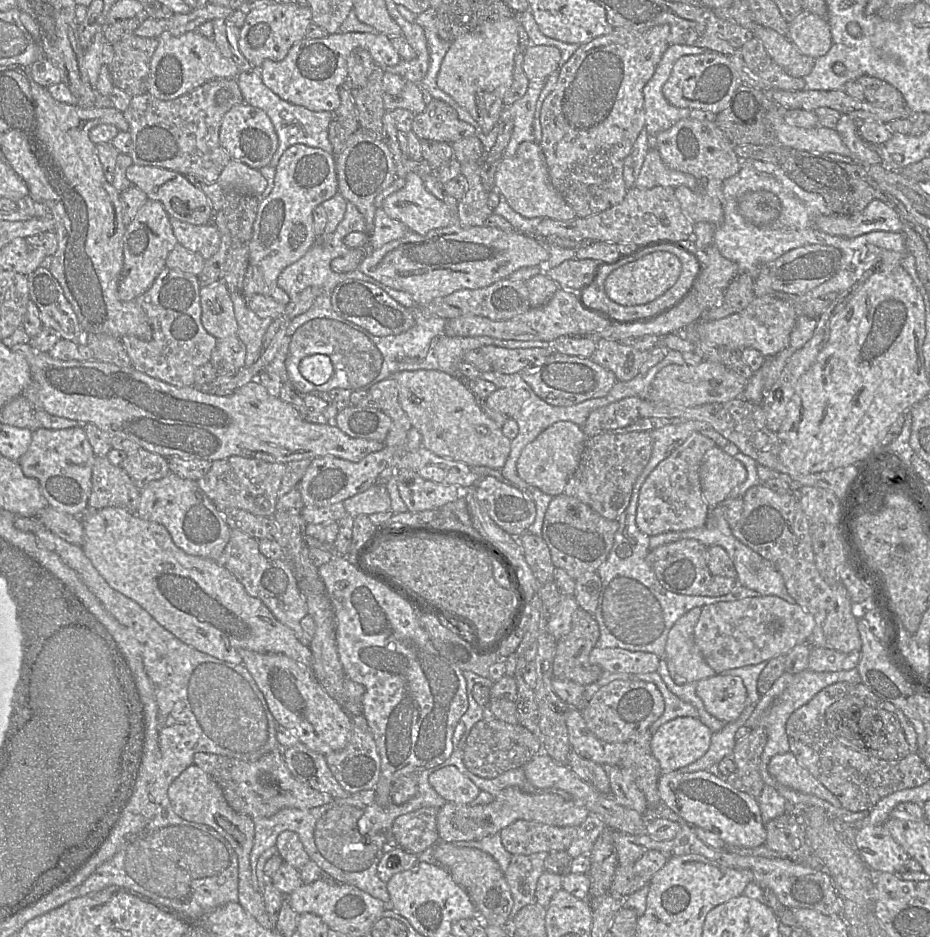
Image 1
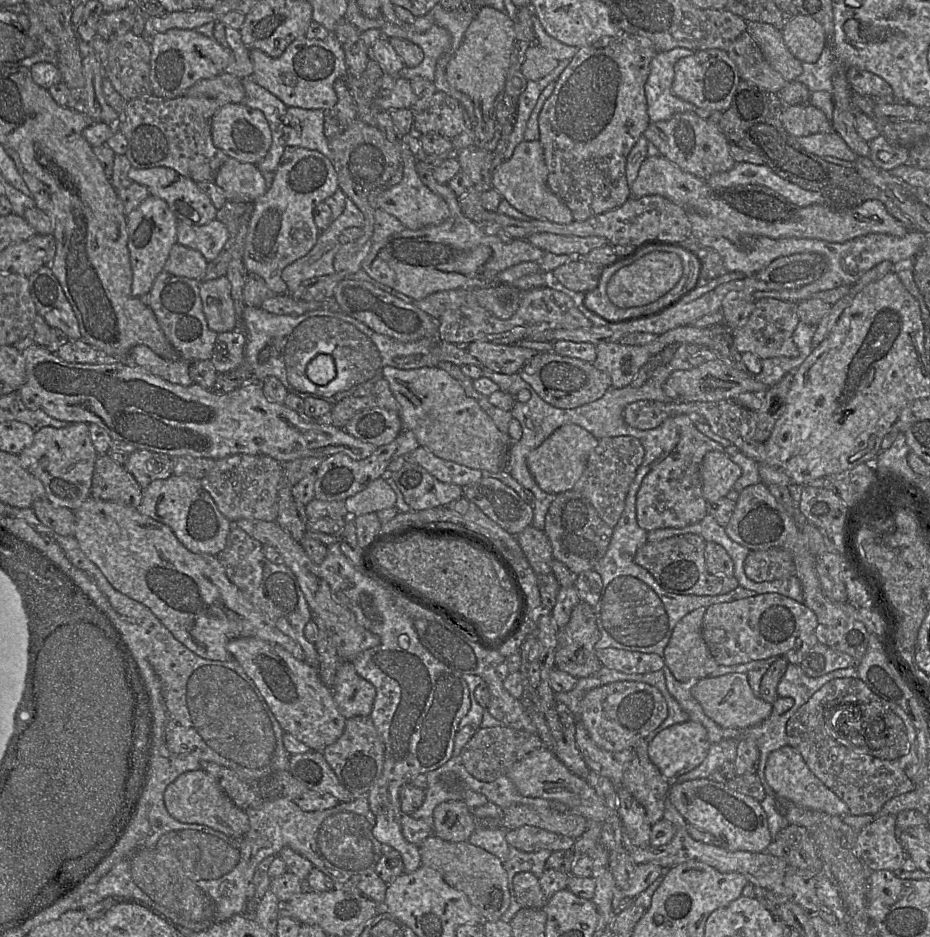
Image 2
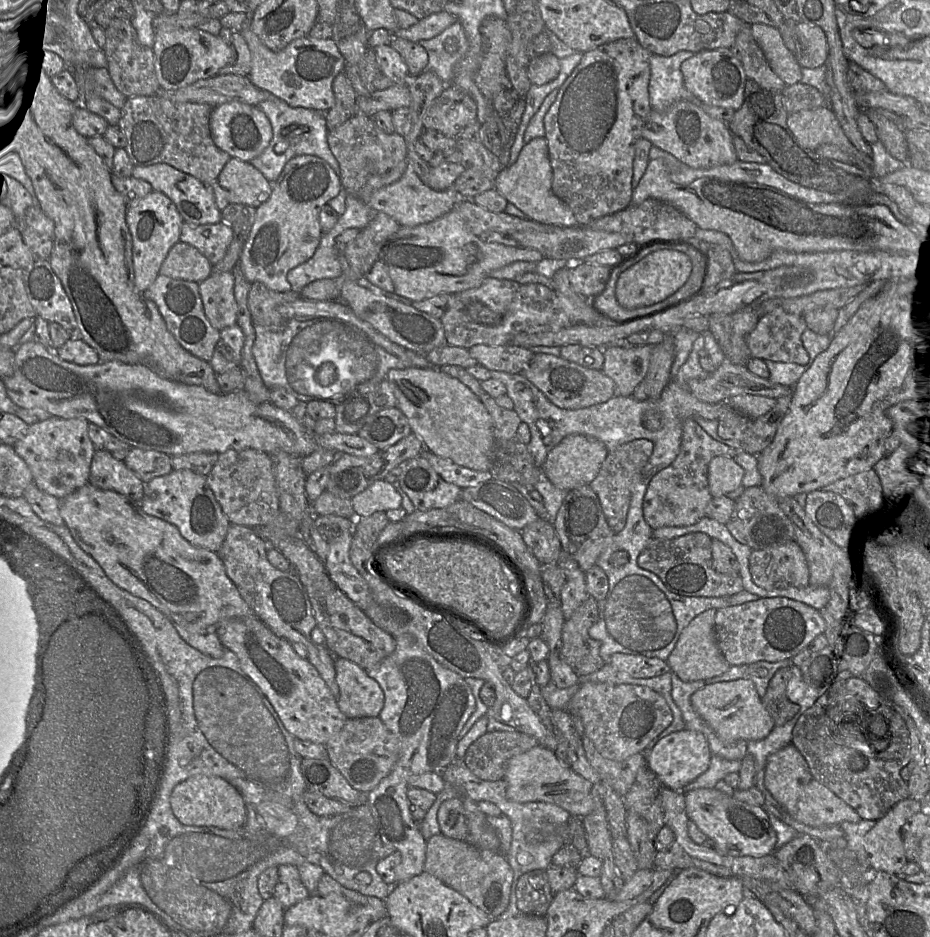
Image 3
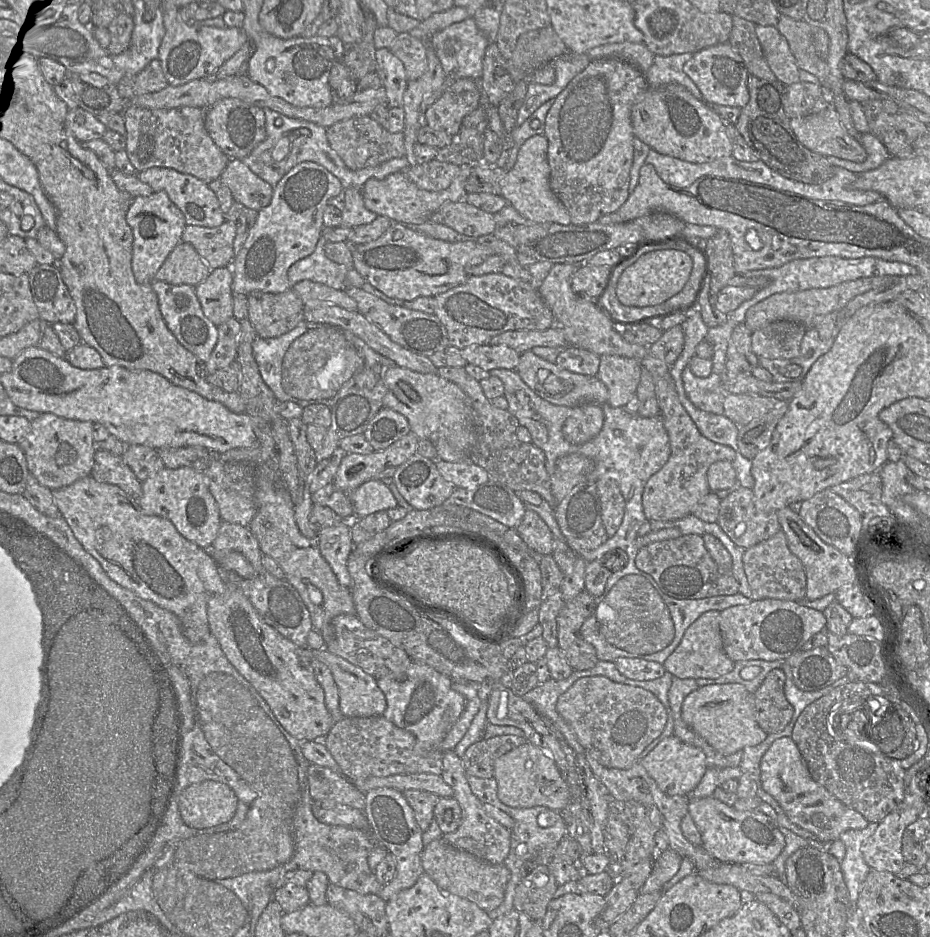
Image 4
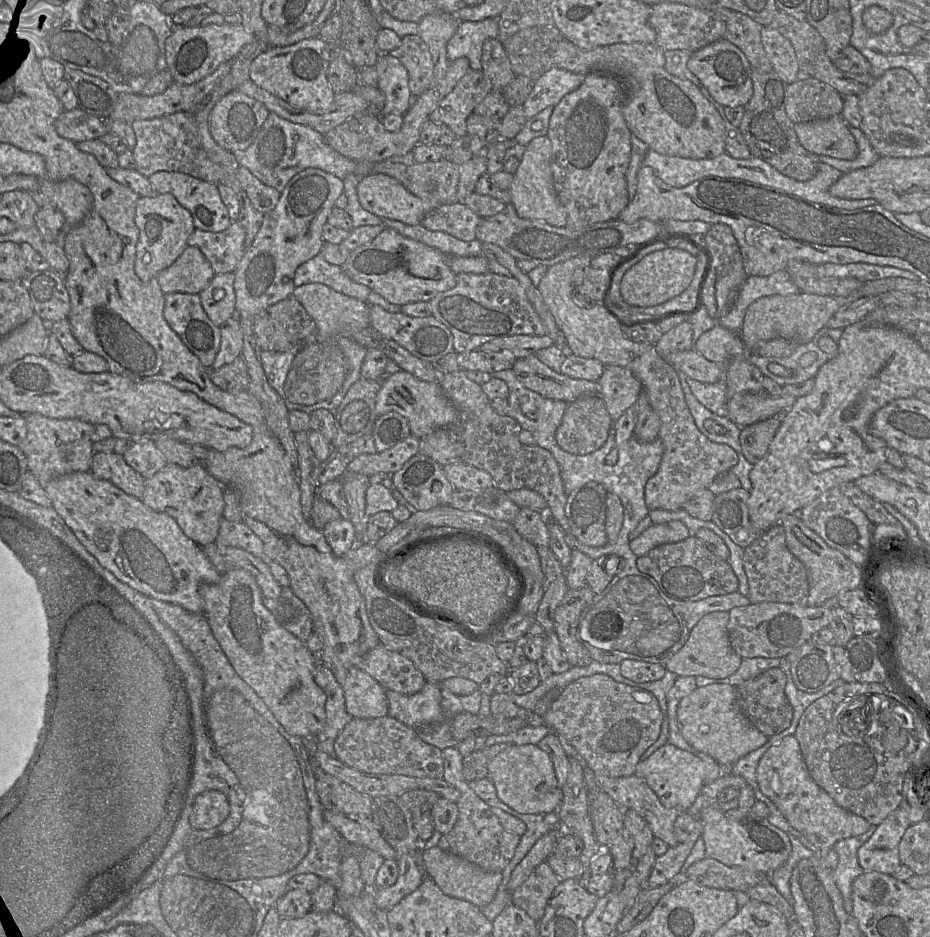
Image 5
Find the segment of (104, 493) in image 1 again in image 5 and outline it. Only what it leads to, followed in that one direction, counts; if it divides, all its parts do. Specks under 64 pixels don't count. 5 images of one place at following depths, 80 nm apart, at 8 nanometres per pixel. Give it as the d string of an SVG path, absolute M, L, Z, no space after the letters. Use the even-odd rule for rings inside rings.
M94 452L91 473L98 479L107 480L116 487L141 500L145 479L129 466L121 454L115 452Z

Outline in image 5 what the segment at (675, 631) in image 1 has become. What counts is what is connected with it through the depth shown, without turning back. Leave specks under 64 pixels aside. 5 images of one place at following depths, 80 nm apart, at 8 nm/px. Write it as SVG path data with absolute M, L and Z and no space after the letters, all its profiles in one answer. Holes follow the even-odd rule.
M716 611L703 616L693 627L683 647L666 663L666 670L679 677L704 676L712 679L723 679L734 674L740 667L741 658L731 647L727 625L729 612Z

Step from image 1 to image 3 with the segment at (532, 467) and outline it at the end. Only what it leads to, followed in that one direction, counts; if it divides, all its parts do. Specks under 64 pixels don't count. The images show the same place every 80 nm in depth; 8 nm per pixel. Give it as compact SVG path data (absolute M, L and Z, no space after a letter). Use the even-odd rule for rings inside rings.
M571 434L548 453L542 472L555 487L570 491L596 477L607 453L600 440Z

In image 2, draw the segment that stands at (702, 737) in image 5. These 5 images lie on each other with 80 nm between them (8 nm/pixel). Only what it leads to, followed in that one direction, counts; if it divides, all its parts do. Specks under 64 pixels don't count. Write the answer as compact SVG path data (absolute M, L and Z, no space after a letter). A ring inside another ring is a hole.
M744 673L699 679L692 689L692 696L702 706L705 714L723 728L746 729L758 725L770 716L773 707L753 694Z

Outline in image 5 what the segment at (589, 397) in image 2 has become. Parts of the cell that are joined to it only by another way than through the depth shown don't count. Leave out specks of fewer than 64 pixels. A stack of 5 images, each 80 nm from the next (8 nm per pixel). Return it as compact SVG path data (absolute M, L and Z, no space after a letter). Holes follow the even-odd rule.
M534 354L517 359L512 370L526 388L544 398L570 403L581 396L599 394L598 382L575 379L555 372Z

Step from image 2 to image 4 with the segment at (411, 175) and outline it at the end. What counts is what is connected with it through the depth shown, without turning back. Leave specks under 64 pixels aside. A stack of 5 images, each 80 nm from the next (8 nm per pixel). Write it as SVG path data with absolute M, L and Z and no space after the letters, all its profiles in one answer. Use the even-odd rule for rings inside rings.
M471 166L460 167L460 171L451 185L445 190L437 192L420 189L409 179L406 171L390 174L384 179L370 178L360 190L364 204L370 211L388 217L393 223L403 223L407 226L425 223L444 204L465 199L467 195L465 183L470 175Z

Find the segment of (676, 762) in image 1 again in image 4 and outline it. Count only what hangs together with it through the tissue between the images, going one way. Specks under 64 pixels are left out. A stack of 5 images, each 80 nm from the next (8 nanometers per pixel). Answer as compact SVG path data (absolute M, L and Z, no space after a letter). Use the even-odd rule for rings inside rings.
M674 735L663 739L646 757L640 758L640 762L659 789L669 796L688 796L698 786L707 770L704 752Z

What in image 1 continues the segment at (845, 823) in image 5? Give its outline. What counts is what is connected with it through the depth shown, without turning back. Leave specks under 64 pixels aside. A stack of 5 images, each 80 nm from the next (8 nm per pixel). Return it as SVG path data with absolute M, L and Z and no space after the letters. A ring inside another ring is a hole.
M791 751L772 757L768 765L768 771L784 786L804 794L814 795L836 808L842 806L839 799L830 790L798 763Z

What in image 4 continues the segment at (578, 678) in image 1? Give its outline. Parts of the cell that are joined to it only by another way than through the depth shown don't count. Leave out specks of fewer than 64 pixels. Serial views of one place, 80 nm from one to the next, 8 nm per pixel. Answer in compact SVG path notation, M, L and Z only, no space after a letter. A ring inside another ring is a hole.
M585 589L565 601L557 616L558 648L573 670L591 669L599 661L594 646L580 636L580 628L594 607L595 597Z

